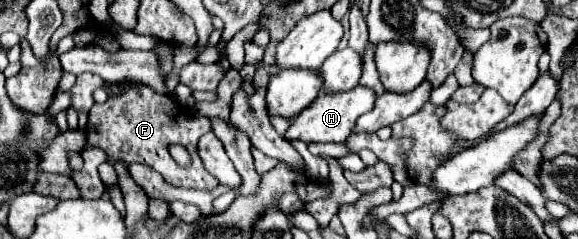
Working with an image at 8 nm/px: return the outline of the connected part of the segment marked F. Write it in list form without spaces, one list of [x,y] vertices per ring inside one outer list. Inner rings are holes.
[[[134,84],[130,86],[122,96],[110,98],[104,102],[104,106],[92,106],[86,126],[86,148],[100,148],[106,152],[108,162],[114,164],[122,160],[126,166],[138,162],[154,168],[162,174],[162,178],[172,186],[182,188],[196,188],[196,190],[214,190],[218,186],[218,180],[210,172],[206,172],[198,152],[196,144],[202,134],[210,130],[208,118],[194,118],[178,104],[172,102],[170,96],[158,94],[152,88]],[[170,144],[182,144],[188,148],[192,156],[192,164],[188,168],[182,168],[174,162],[174,158],[168,154]]]

